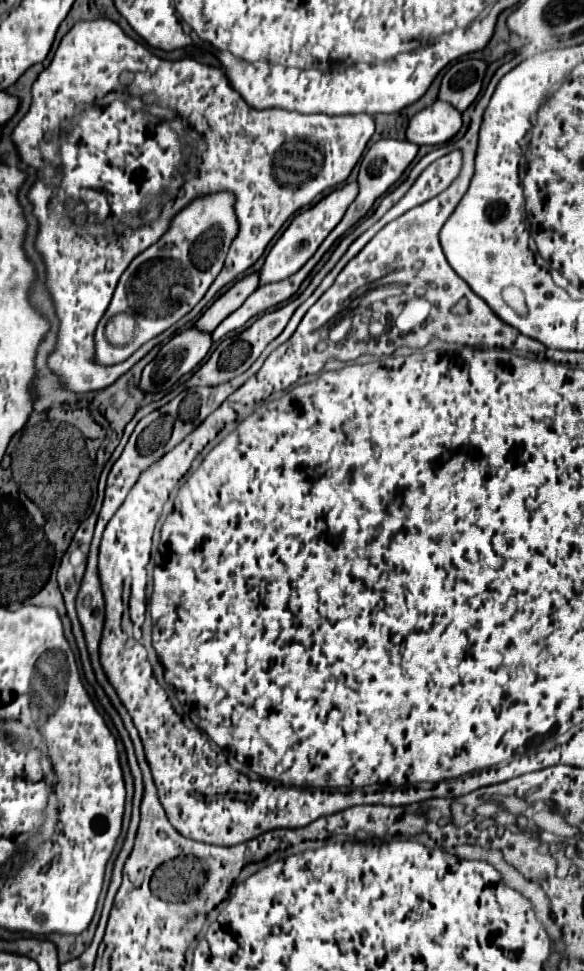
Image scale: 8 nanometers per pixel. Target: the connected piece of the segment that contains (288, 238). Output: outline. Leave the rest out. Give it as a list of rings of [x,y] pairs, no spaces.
[[[350,182],[350,184],[344,184],[336,190],[332,190],[328,196],[324,196],[312,208],[296,214],[294,220],[290,222],[290,226],[278,238],[278,242],[270,248],[266,262],[262,266],[262,272],[260,272],[260,284],[278,282],[278,280],[284,280],[284,278],[292,276],[294,272],[298,272],[308,262],[308,258],[312,258],[312,254],[324,242],[324,238],[336,228],[336,224],[342,220],[344,212],[356,200],[356,196],[358,196],[358,182]]]

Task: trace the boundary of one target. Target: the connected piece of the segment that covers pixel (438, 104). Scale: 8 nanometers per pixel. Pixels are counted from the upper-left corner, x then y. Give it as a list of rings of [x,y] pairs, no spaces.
[[[436,100],[432,106],[412,116],[406,138],[418,146],[444,144],[462,128],[462,114],[448,102]]]

